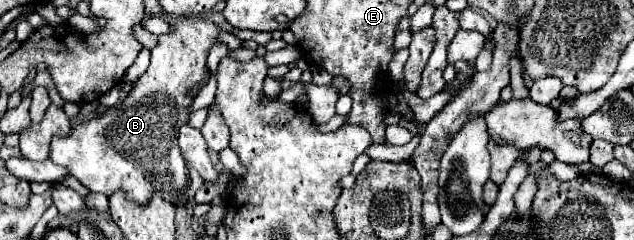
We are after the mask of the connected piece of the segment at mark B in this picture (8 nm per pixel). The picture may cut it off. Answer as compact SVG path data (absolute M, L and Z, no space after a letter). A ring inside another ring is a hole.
M171 18L169 26L171 30L167 34L161 34L157 46L151 50L151 64L147 72L137 80L133 90L121 102L121 108L107 110L101 118L91 118L87 122L77 124L69 132L69 136L65 138L55 136L51 140L49 158L55 164L67 168L69 174L75 176L91 192L101 192L105 196L111 196L115 190L125 190L131 200L145 204L149 202L151 192L161 190L161 194L169 202L177 204L177 196L181 196L183 190L187 188L189 176L187 176L185 160L177 146L177 134L179 134L179 126L187 124L189 120L187 108L193 102L193 98L189 96L189 88L209 78L205 62L207 62L209 48L217 40L221 28L209 22L207 18Z

